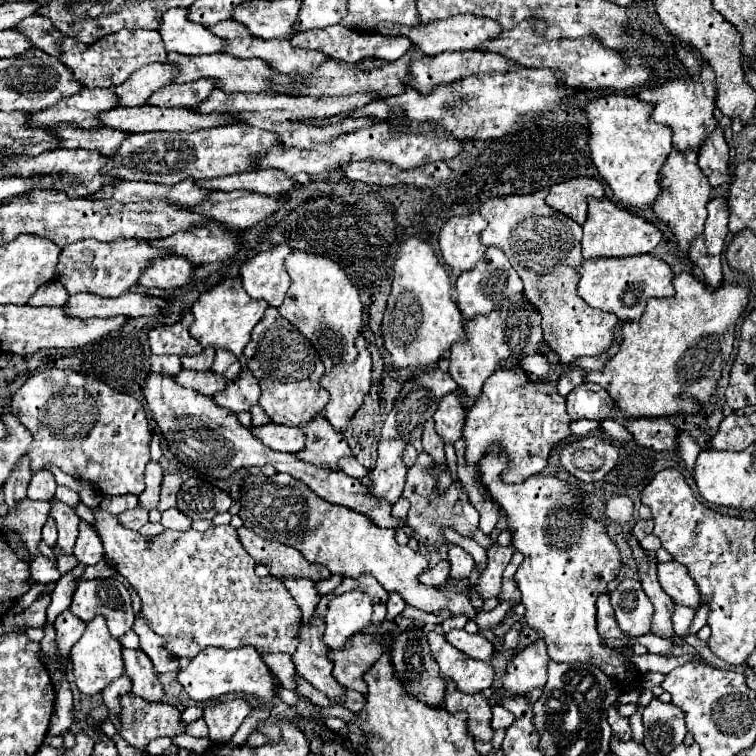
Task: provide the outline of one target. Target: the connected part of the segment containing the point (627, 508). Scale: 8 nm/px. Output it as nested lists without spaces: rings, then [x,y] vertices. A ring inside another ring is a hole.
[[[614,496],[610,498],[610,502],[606,504],[604,516],[618,522],[620,526],[628,524],[632,520],[632,500],[628,496]]]

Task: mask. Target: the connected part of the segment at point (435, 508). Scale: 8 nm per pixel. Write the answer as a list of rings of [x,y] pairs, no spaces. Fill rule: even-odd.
[[[420,452],[416,464],[410,466],[410,470],[408,470],[406,486],[402,492],[404,498],[408,498],[412,504],[408,510],[408,524],[412,526],[412,530],[416,530],[416,540],[418,540],[420,548],[424,544],[428,550],[436,550],[442,546],[442,542],[444,542],[442,528],[446,528],[446,526],[454,528],[462,536],[470,536],[478,528],[478,512],[470,504],[468,494],[462,490],[462,484],[458,480],[452,480],[450,488],[440,494],[440,492],[436,492],[438,490],[438,482],[436,482],[438,474],[440,474],[440,466],[434,464],[432,456],[426,452]]]

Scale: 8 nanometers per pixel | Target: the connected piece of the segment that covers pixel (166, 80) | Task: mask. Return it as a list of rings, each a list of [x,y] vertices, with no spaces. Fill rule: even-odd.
[[[152,64],[136,70],[124,84],[112,88],[112,92],[118,106],[142,106],[152,92],[168,84],[172,84],[172,66]]]

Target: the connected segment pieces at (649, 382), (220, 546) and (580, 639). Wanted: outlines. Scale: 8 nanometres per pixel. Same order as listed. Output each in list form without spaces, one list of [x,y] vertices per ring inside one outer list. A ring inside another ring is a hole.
[[[682,272],[674,276],[674,288],[678,290],[672,298],[650,298],[638,322],[626,320],[622,324],[624,342],[620,346],[620,352],[606,362],[602,372],[588,372],[586,380],[600,384],[612,396],[626,418],[660,418],[676,412],[698,412],[714,394],[722,368],[726,366],[734,350],[732,328],[748,306],[750,286],[722,282],[718,288],[710,288],[692,274]],[[682,394],[690,394],[694,400],[682,400]]]
[[[100,506],[94,508],[94,518],[94,528],[102,540],[106,556],[114,562],[116,570],[136,588],[142,600],[142,618],[146,618],[152,630],[166,640],[166,648],[174,656],[194,658],[208,646],[226,650],[254,646],[262,656],[272,652],[292,654],[292,650],[296,650],[296,622],[300,622],[302,616],[298,604],[278,578],[260,578],[254,574],[254,560],[240,546],[236,530],[230,524],[212,526],[206,532],[164,530],[160,536],[146,538],[140,532],[122,526],[116,514],[110,514]]]
[[[492,444],[480,460],[480,476],[508,518],[512,546],[524,556],[514,580],[526,606],[526,624],[540,634],[550,658],[556,662],[592,660],[608,676],[616,676],[620,686],[630,682],[632,676],[640,676],[636,666],[622,656],[622,652],[630,654],[632,648],[626,646],[612,652],[596,632],[596,598],[606,592],[608,582],[622,568],[618,546],[610,540],[604,520],[596,520],[582,510],[582,488],[558,476],[530,476],[518,484],[508,484],[502,480],[508,468],[508,456],[498,444]]]

